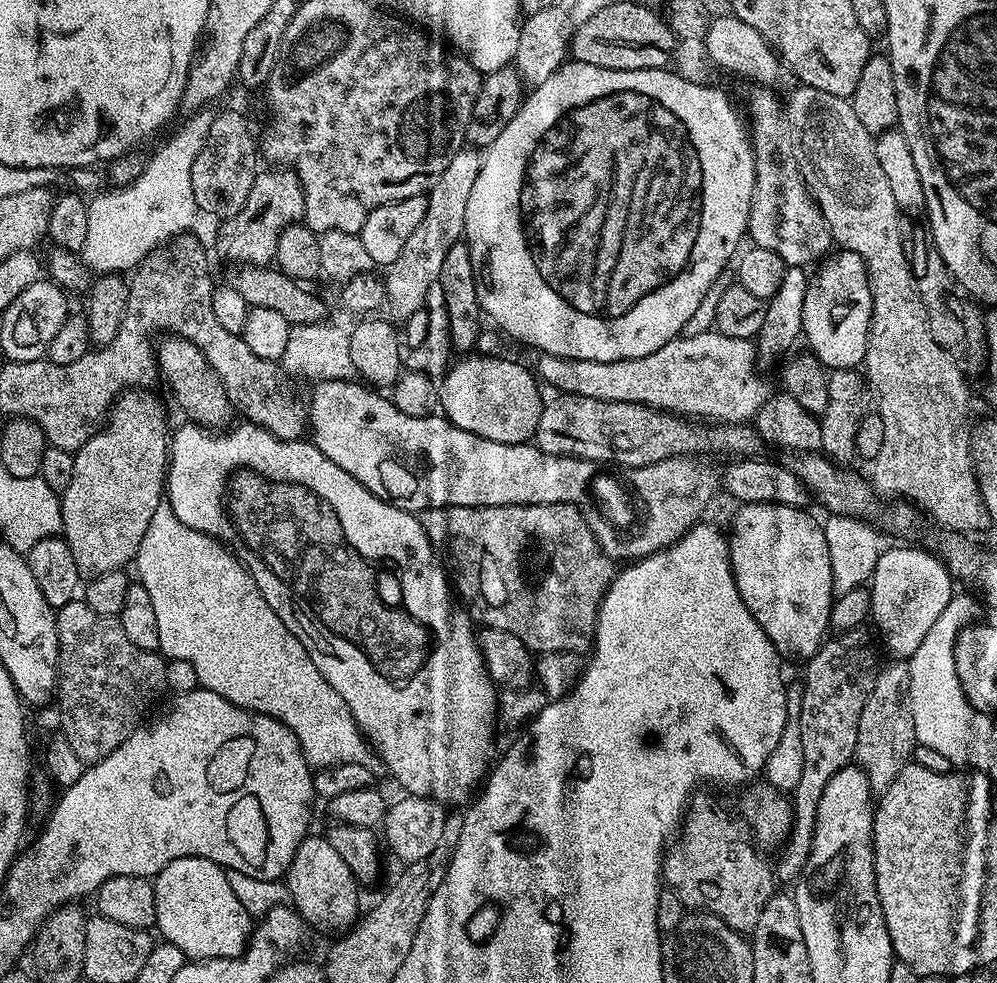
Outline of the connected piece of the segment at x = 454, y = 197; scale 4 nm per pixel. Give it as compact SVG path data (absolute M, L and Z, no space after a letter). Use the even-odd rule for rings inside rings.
M465 146L457 150L454 158L446 165L446 170L434 182L431 192L427 193L428 205L422 222L414 229L414 234L406 241L402 254L387 265L388 276L383 277L387 315L393 321L403 322L414 314L414 310L425 307L426 301L433 295L442 274L442 261L450 246L461 243L466 218L466 202L470 202L470 190L482 170L484 161L481 149Z

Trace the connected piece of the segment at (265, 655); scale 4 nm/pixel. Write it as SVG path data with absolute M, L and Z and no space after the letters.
M163 500L160 502L158 509L154 510L154 515L150 518L150 525L147 526L146 534L143 535L142 542L139 544L134 561L135 568L138 572L137 581L145 586L146 590L149 591L150 598L153 599L154 614L158 617L159 651L168 660L190 662L190 666L194 666L195 672L198 673L198 682L201 688L210 690L214 694L222 694L222 698L226 698L226 702L234 702L234 706L242 706L248 712L261 712L285 724L298 738L298 742L304 751L304 757L313 769L333 768L346 762L358 762L367 765L373 763L373 749L368 741L364 739L360 727L354 722L354 718L350 714L350 706L346 706L346 702L342 702L342 694L338 694L338 690L334 690L334 686L330 686L330 682L326 682L326 678L322 678L318 666L314 666L310 654L306 654L306 646L302 646L302 642L298 642L298 638L294 638L294 634L290 634L290 630L286 630L282 618L278 618L278 614L274 614L274 610L270 610L270 606L262 598L262 594L248 569L225 545L213 540L211 536L204 532L196 531L192 527L179 522L173 508L169 506L166 500Z

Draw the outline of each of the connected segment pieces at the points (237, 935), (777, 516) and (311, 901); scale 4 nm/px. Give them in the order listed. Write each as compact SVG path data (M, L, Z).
M178 858L166 865L154 878L154 910L156 911L155 931L161 932L167 943L178 946L189 961L213 960L214 958L234 958L244 953L252 938L254 917L238 902L234 886L230 886L230 875L220 865L210 862L210 858Z
M741 503L737 508L740 509L732 520L728 550L732 557L732 576L736 580L738 594L742 594L746 610L750 610L758 626L766 630L770 642L781 657L793 656L796 660L807 662L829 635L828 619L834 599L830 550L826 546L826 534L821 521L816 521L808 510L794 506Z
M323 835L305 836L294 854L294 862L290 862L286 883L291 907L309 929L317 928L320 932L340 934L351 929L361 915L361 885L346 862L342 862L341 855L334 850L334 846L330 846L330 842Z

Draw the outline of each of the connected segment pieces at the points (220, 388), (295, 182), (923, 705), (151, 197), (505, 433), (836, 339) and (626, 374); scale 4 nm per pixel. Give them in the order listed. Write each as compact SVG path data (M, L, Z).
M169 335L161 339L155 349L158 372L161 377L168 379L168 384L172 387L172 396L176 399L176 404L185 412L187 419L193 424L200 425L201 428L209 430L224 430L233 423L232 412L234 405L228 396L226 386L222 378L206 362L206 354L198 350L189 340L184 340L181 336Z
M291 170L257 171L254 186L250 186L250 195L246 206L238 210L230 219L219 225L220 233L216 236L216 248L236 266L254 264L268 266L275 261L278 238L288 224L304 219L304 191L300 179Z
M953 595L938 617L935 629L922 638L922 646L918 646L908 660L908 709L914 722L916 742L931 746L938 754L950 758L954 766L967 765L964 763L968 760L968 735L972 732L972 719L978 716L976 709L968 705L962 682L958 682L958 670L954 670L956 635L975 617L972 615L978 605L977 597L972 596Z
M208 110L189 115L188 121L177 130L176 136L153 154L148 165L145 163L141 167L139 176L131 184L112 190L116 192L101 191L88 200L86 246L82 246L78 255L89 273L127 273L139 266L151 252L155 252L157 248L167 244L175 236L183 236L193 231L192 227L196 224L198 209L194 202L194 186L190 186L190 170L194 170L194 158L198 158L206 142L206 134L210 134L212 117L213 113Z
M476 355L457 359L444 373L438 384L439 411L444 419L470 434L503 444L529 443L536 435L538 418L545 405L540 400L537 377L512 360Z
M836 250L827 258L819 261L816 270L816 273L813 271L809 275L806 302L802 305L803 339L805 341L808 339L807 347L813 356L821 360L825 369L856 368L863 365L868 345L868 331L872 325L872 291L866 266L862 258L858 258L858 254Z
M715 330L685 336L666 342L662 350L654 350L654 354L646 354L646 358L630 358L618 362L586 362L585 360L567 360L561 356L535 357L534 372L545 385L556 388L557 393L582 398L598 398L602 402L630 402L645 404L647 408L655 408L665 414L677 418L691 418L696 422L715 422L717 424L743 424L751 421L756 412L765 404L770 395L768 384L762 377L756 376L756 360L758 349L751 340L742 338L726 338L726 334Z

